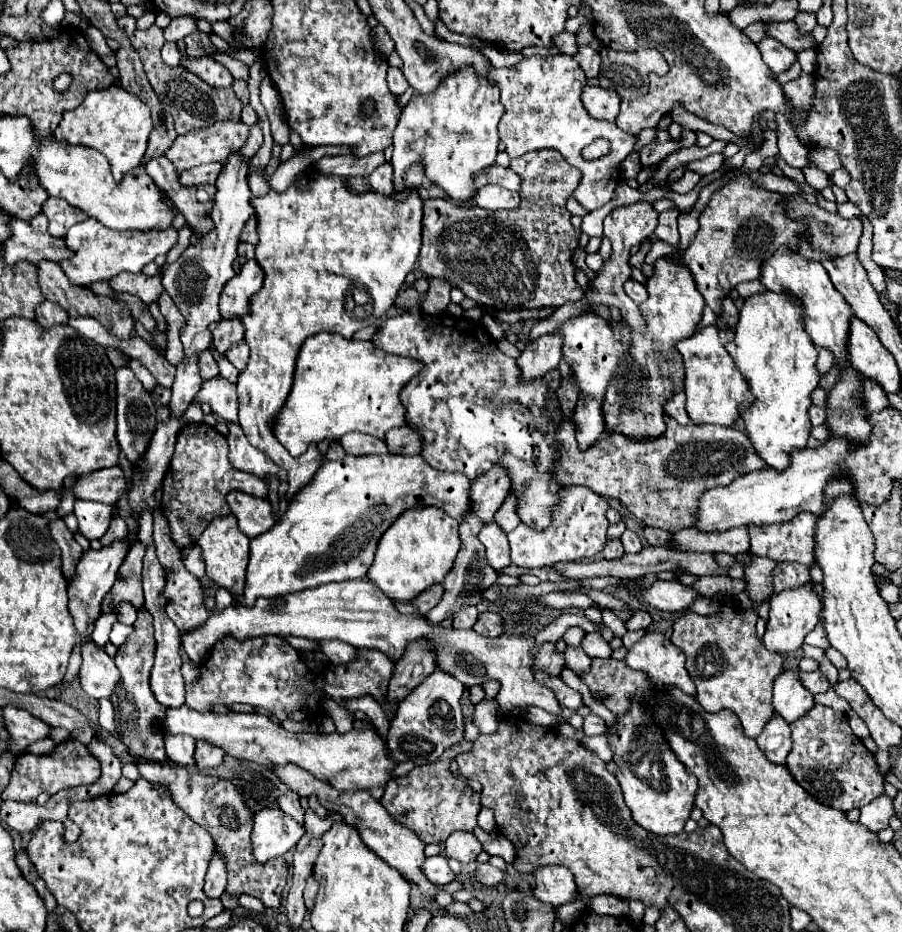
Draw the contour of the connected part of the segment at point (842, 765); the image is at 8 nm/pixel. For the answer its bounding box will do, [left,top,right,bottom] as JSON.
[786,705,884,813]

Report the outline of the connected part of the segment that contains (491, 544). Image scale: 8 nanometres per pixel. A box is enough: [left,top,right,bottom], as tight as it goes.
[480,523,510,569]

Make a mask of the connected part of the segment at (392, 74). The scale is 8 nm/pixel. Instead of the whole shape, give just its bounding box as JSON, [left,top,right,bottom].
[388,67,408,97]

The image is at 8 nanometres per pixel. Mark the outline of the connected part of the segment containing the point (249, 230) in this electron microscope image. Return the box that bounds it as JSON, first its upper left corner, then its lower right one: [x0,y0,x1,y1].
[240,217,258,245]

